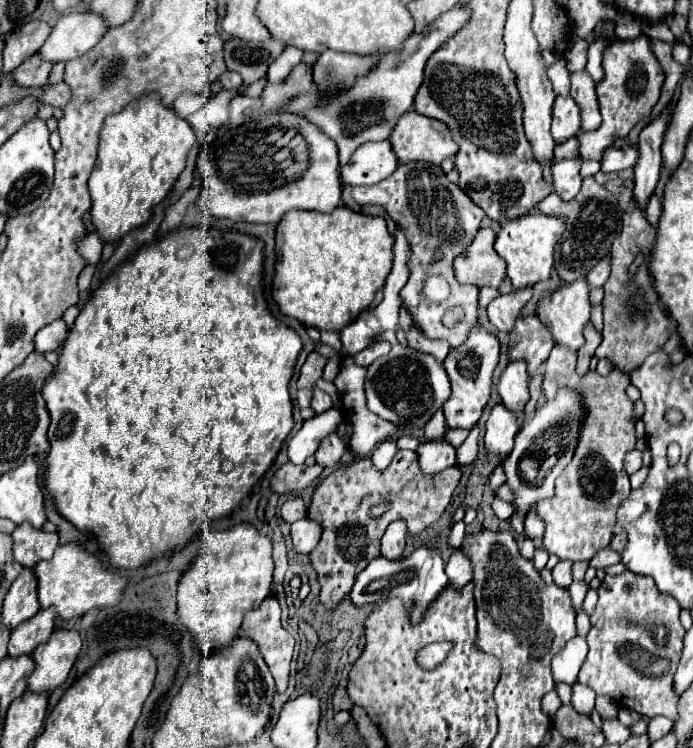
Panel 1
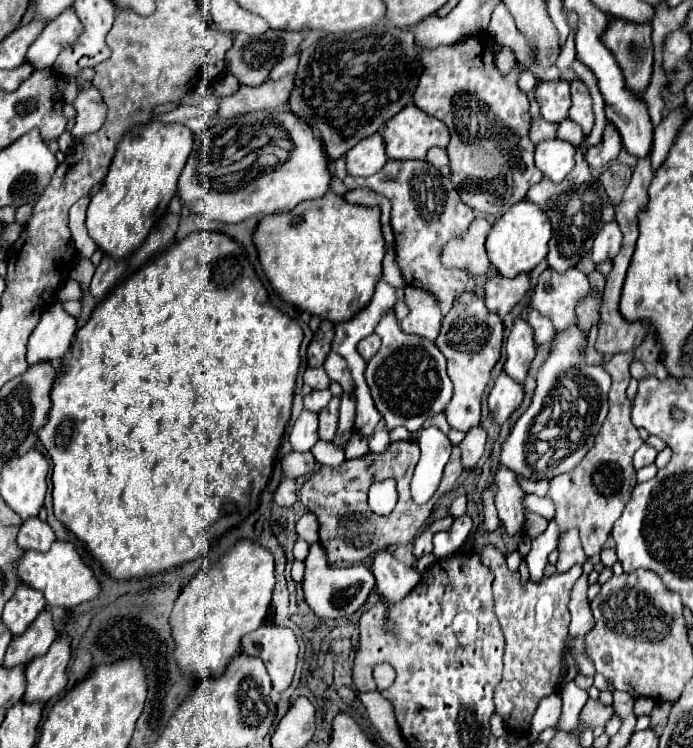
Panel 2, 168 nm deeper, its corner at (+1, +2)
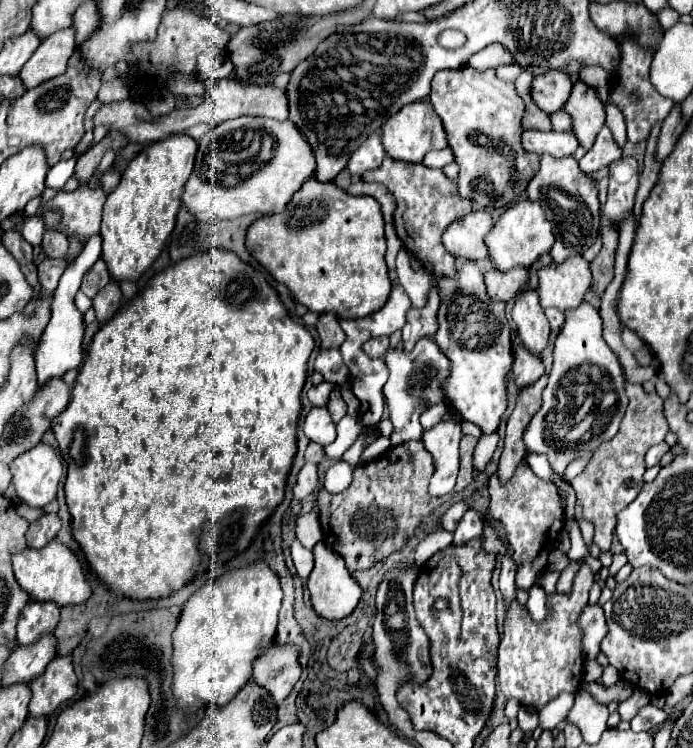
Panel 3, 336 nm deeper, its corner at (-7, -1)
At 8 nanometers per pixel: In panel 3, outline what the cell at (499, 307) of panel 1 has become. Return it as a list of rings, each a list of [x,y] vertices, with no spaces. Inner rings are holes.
[[[515,266],[513,270],[501,272],[497,268],[485,272],[485,288],[493,302],[509,302],[511,298],[519,296],[527,284],[527,268]]]

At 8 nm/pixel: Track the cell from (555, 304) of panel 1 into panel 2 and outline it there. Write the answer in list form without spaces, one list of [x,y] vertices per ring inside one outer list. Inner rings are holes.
[[[549,267],[539,275],[531,297],[531,307],[547,315],[555,331],[565,331],[577,323],[575,307],[585,295],[589,295],[587,275],[575,267],[567,273],[557,273]]]

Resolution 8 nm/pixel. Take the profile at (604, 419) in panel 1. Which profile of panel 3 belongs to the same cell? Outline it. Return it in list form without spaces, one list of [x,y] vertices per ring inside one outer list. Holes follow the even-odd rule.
[[[627,382],[627,396],[629,396],[629,408],[621,422],[621,430],[617,432],[615,438],[603,442],[595,450],[587,468],[571,480],[571,486],[583,504],[583,516],[595,524],[593,542],[601,550],[611,548],[611,540],[617,526],[617,514],[637,498],[643,486],[645,452],[653,444],[663,442],[665,434],[669,432],[669,424],[665,422],[665,414],[663,414],[663,398],[659,398],[657,394],[647,394],[639,384],[629,384],[629,382]]]

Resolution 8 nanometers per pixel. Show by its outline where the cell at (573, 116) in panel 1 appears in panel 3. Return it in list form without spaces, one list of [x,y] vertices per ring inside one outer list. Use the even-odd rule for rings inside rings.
[[[551,70],[547,74],[539,74],[531,82],[531,98],[533,102],[547,114],[561,110],[571,94],[573,82],[565,72]]]

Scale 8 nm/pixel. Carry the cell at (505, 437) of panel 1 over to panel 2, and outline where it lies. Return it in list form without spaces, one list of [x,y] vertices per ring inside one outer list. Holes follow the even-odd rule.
[[[501,373],[499,379],[495,381],[487,401],[489,401],[491,421],[501,427],[515,413],[515,409],[521,405],[521,401],[523,401],[523,385],[515,383],[505,373]]]

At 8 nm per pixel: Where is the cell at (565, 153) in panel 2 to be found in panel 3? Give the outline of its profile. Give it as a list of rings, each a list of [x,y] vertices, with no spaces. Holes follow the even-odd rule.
[[[523,128],[521,144],[527,152],[537,152],[537,154],[547,152],[555,158],[569,156],[579,146],[573,132],[555,132],[555,130],[541,132],[541,130],[535,130],[535,128]]]

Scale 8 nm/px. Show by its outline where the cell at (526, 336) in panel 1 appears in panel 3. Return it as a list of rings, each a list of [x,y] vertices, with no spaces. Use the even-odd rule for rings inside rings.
[[[549,308],[549,310],[545,310],[545,314],[547,314],[549,322],[551,322],[551,330],[559,330],[559,328],[563,326],[563,322],[565,322],[565,314],[563,314],[561,310],[557,310],[557,308]]]

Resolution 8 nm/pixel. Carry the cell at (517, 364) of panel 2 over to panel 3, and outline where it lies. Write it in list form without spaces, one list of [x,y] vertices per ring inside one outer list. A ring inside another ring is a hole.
[[[525,290],[513,304],[511,318],[517,324],[521,344],[533,354],[541,356],[549,340],[549,320],[539,304],[539,294],[535,290]]]

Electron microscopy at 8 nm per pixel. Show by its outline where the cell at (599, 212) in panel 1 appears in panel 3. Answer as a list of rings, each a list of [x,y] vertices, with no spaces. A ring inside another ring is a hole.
[[[549,154],[541,156],[541,166],[533,180],[527,186],[529,200],[541,202],[547,212],[549,222],[553,224],[555,244],[551,256],[555,262],[563,262],[565,256],[583,254],[601,232],[601,204],[597,198],[597,182],[581,172],[577,160],[571,158],[553,158]]]

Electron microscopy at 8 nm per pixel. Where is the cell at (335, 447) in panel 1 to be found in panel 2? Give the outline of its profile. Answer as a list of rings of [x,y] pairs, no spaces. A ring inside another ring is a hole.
[[[333,397],[329,401],[329,405],[319,413],[319,439],[321,441],[331,441],[337,433],[337,425],[339,425],[339,405],[341,405],[341,397]]]

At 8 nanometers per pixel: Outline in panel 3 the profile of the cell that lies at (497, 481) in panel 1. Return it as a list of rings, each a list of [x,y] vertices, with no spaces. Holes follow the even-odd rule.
[[[525,464],[517,466],[513,478],[509,478],[509,482],[505,482],[504,485],[501,484],[496,472],[493,473],[489,478],[488,490],[489,511],[505,528],[505,540],[511,546],[511,558],[517,564],[517,588],[529,592],[535,586],[537,576],[547,568],[547,558],[555,548],[557,534],[563,530],[563,500],[555,484],[541,480]]]

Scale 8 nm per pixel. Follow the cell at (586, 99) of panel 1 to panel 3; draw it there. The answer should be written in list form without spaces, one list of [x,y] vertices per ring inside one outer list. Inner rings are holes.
[[[575,80],[569,102],[565,102],[565,112],[573,120],[573,134],[583,148],[591,148],[601,126],[605,124],[605,106],[595,88]]]

